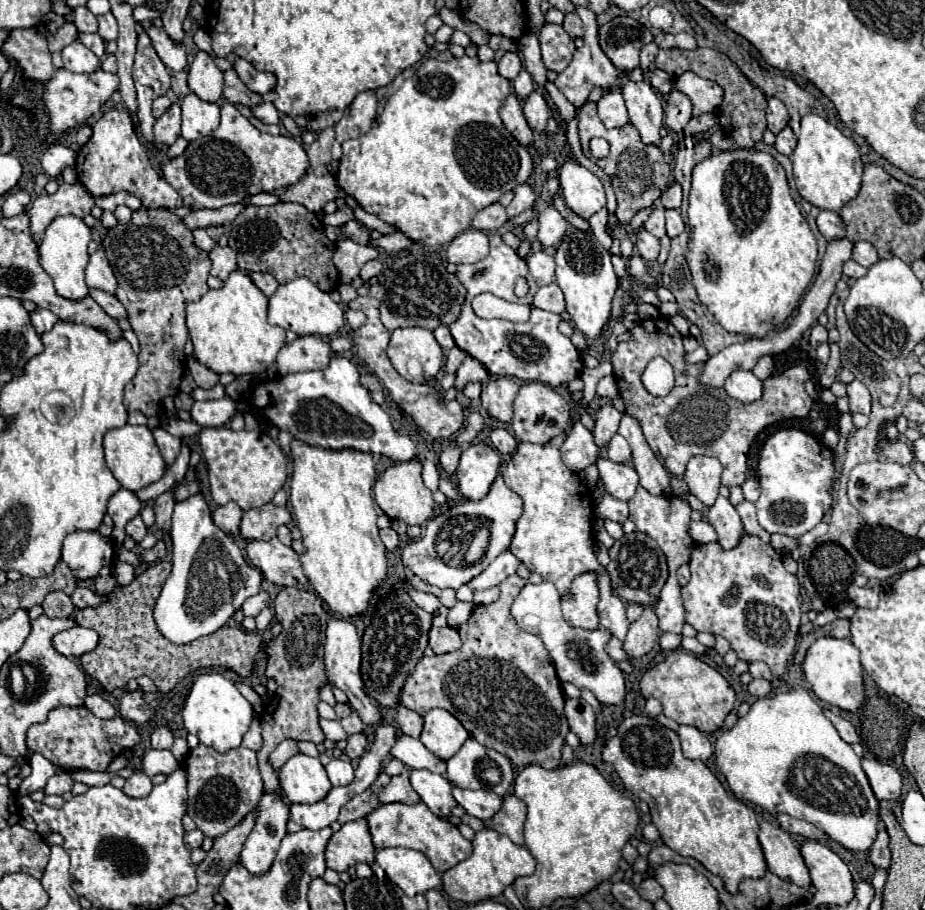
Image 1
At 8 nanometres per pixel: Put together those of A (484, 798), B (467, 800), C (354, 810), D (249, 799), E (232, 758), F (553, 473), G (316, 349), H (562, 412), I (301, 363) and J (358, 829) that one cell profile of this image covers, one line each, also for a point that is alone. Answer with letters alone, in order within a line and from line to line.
A B
C
D E
F
G I
H
J

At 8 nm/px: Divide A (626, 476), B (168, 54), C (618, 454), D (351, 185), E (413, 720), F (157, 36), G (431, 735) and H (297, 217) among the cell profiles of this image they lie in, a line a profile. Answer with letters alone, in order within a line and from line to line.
A
B F
C
D
E
G
H

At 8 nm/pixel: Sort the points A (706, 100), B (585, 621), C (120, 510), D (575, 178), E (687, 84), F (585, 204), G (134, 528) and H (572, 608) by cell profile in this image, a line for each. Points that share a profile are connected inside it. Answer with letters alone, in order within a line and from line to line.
A E
B H
C
D F
G

